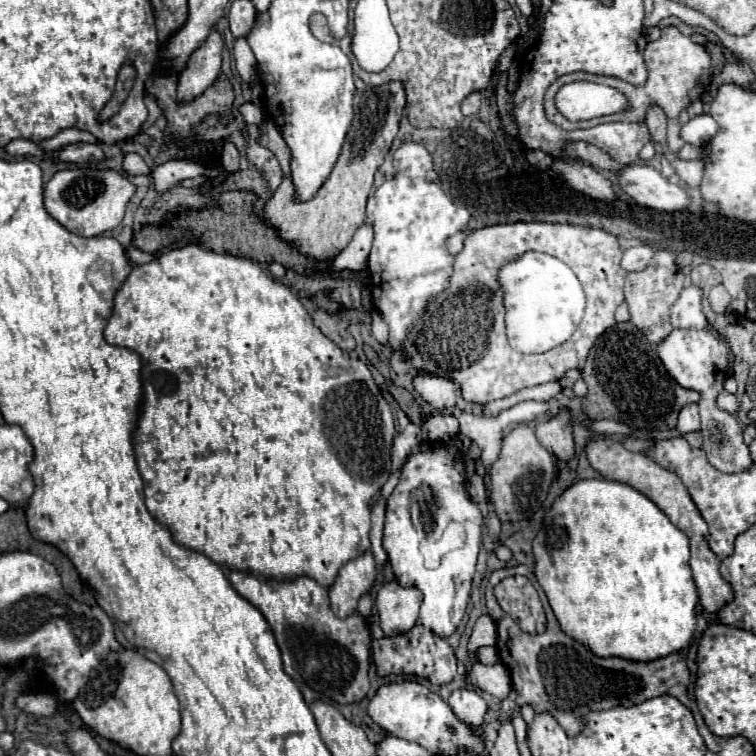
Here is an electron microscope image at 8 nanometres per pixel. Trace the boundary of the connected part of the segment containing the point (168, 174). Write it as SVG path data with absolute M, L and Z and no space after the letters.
M168 161L168 163L158 165L158 167L152 171L152 177L154 177L156 189L158 189L158 191L166 191L166 189L170 189L174 183L184 181L184 179L188 179L188 177L202 175L202 173L204 173L204 165L200 165L200 163Z

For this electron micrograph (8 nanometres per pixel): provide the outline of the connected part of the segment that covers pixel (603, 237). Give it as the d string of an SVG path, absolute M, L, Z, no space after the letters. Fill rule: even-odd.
M518 221L474 229L466 237L464 249L454 259L450 287L430 301L424 317L420 317L408 333L404 355L410 359L412 369L454 379L462 389L464 401L480 405L508 397L526 387L560 381L568 369L584 367L596 337L616 323L614 311L624 301L622 289L626 279L620 261L622 249L618 239L594 227ZM526 251L542 251L562 259L586 289L586 319L582 319L566 343L540 355L516 353L508 345L502 289L496 279L496 269L502 263Z

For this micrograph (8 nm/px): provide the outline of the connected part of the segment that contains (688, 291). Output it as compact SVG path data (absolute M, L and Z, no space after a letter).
M696 285L686 287L680 299L672 307L672 327L708 329L708 321L700 309L700 299L702 299L702 291Z

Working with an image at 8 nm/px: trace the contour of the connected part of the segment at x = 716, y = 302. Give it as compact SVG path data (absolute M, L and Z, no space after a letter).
M716 285L710 289L708 293L708 299L710 299L710 307L716 311L716 313L724 313L728 303L730 303L730 295L726 293L726 289L722 285Z

